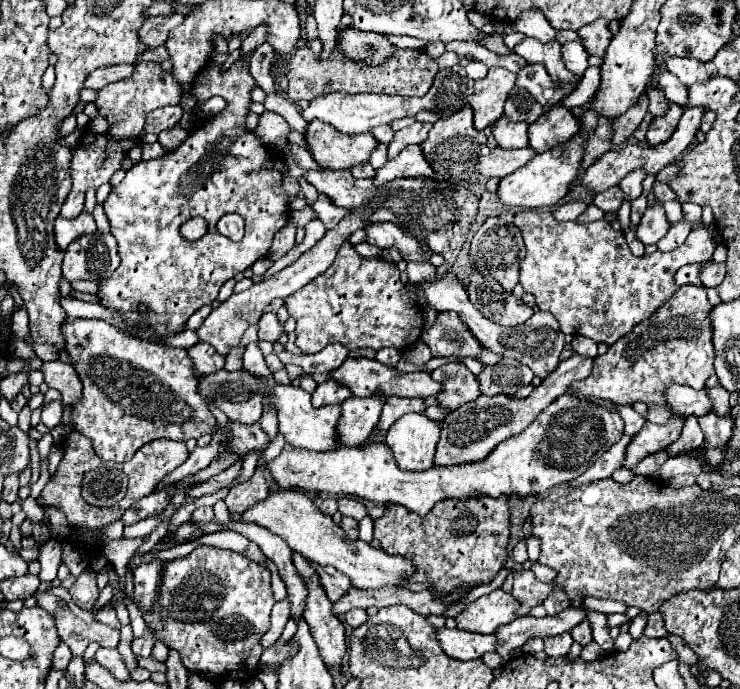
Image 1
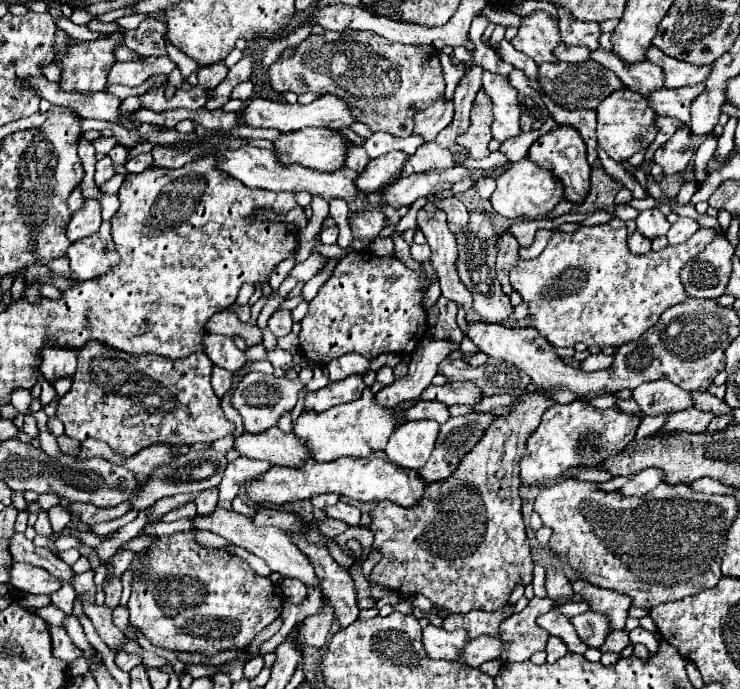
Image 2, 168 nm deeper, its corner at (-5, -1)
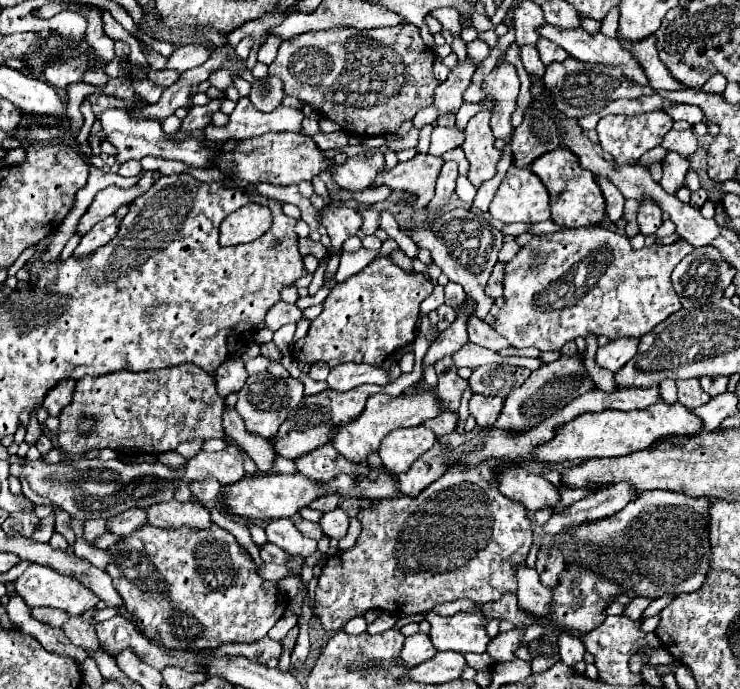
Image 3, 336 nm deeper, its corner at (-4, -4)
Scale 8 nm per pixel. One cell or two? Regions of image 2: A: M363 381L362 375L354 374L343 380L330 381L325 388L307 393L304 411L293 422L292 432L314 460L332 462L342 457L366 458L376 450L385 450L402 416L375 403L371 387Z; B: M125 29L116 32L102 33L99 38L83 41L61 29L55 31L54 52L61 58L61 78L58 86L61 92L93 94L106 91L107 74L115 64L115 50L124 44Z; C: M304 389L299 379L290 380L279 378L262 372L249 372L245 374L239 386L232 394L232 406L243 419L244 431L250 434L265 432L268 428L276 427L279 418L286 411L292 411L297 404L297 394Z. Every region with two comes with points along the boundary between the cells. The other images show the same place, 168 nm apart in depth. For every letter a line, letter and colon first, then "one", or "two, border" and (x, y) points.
A: two, border (366, 387), (360, 396), (352, 401), (332, 405), (319, 412), (315, 409), (304, 411)
B: one
C: one

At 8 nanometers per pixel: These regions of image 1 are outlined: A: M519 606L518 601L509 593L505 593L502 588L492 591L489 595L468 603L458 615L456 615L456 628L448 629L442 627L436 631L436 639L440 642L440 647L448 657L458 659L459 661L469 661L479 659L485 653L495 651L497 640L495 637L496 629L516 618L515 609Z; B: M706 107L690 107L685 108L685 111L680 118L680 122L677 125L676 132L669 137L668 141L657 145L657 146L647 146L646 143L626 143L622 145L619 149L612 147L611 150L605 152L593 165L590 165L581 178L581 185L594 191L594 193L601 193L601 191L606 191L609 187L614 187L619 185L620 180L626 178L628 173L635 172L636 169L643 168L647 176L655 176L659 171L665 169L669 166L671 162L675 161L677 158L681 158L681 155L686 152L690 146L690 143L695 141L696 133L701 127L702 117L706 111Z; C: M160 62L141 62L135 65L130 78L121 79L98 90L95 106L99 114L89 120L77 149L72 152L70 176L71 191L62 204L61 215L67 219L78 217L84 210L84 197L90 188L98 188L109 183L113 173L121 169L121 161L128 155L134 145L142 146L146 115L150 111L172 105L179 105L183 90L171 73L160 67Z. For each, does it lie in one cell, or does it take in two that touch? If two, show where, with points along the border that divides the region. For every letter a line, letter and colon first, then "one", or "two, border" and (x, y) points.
A: two, border (456, 628), (481, 634), (494, 634)
B: one
C: one

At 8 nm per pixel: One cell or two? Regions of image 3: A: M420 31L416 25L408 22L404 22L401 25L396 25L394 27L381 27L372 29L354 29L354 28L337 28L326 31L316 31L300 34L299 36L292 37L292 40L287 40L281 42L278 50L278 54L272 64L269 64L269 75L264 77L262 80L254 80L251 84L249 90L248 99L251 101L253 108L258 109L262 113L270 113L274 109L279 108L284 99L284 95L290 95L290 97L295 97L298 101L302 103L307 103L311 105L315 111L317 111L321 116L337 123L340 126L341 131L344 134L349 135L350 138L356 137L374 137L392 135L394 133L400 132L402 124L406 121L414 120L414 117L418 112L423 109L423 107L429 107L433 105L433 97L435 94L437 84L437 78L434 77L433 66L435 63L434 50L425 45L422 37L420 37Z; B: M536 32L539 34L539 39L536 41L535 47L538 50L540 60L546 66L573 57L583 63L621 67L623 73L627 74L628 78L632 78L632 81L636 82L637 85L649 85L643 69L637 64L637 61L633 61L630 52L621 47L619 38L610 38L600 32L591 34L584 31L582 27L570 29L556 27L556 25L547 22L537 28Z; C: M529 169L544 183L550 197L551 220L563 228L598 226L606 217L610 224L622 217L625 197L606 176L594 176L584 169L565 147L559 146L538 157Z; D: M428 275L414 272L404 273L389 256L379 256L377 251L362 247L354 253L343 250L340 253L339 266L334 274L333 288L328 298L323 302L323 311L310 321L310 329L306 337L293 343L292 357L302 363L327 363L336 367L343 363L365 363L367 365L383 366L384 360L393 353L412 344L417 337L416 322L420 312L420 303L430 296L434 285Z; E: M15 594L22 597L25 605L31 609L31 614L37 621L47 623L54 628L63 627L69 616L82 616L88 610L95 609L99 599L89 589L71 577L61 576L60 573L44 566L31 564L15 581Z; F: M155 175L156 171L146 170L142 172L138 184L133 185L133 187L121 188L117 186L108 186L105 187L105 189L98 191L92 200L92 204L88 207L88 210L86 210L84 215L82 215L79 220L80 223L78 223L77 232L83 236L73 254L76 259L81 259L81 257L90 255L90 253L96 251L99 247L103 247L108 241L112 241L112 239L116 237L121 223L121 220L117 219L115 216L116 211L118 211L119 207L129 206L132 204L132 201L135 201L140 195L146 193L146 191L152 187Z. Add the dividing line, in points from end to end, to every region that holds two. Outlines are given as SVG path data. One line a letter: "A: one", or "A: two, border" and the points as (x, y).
A: two, border (269, 75), (279, 78), (285, 94)
B: two, border (539, 38), (552, 40), (569, 56)
C: two, border (595, 176), (594, 180), (604, 199), (606, 216)
D: two, border (379, 256), (373, 258), (347, 279), (333, 283)
E: two, border (31, 609), (35, 606), (50, 606), (63, 610), (68, 616)
F: two, border (114, 215), (110, 214), (104, 217), (83, 236)

